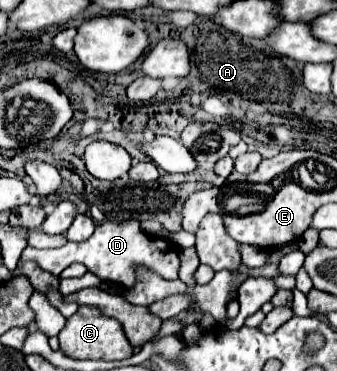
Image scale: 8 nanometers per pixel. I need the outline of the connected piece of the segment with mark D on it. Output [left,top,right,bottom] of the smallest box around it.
[20,219,180,289]

